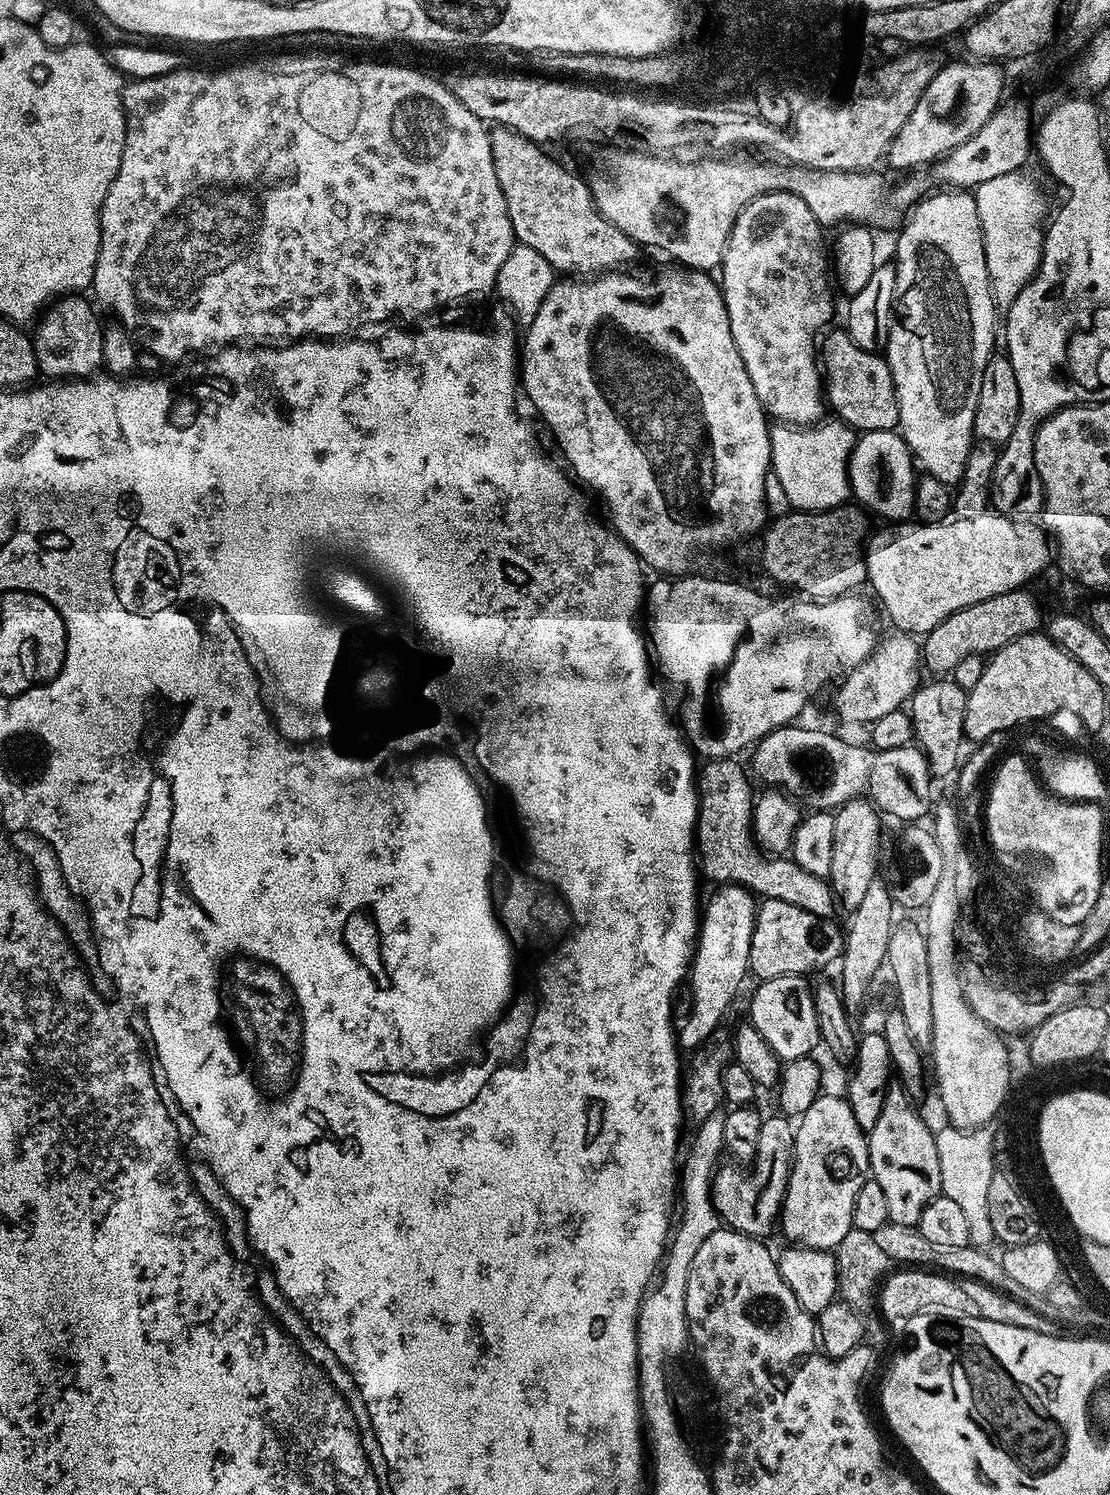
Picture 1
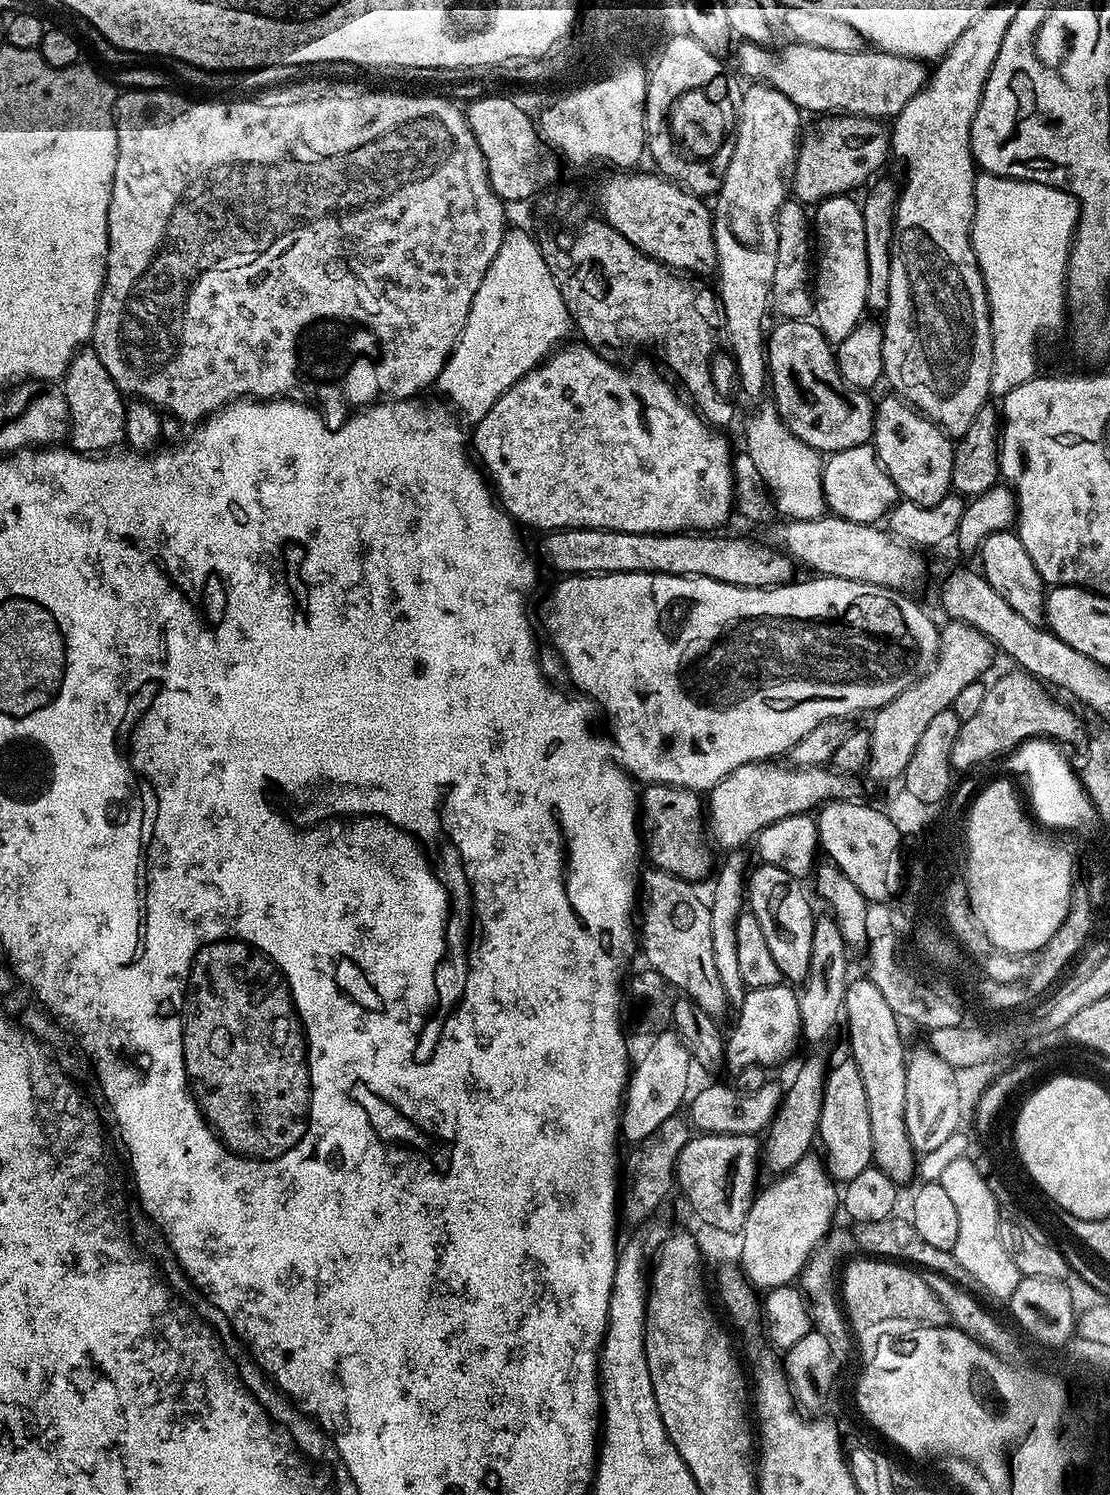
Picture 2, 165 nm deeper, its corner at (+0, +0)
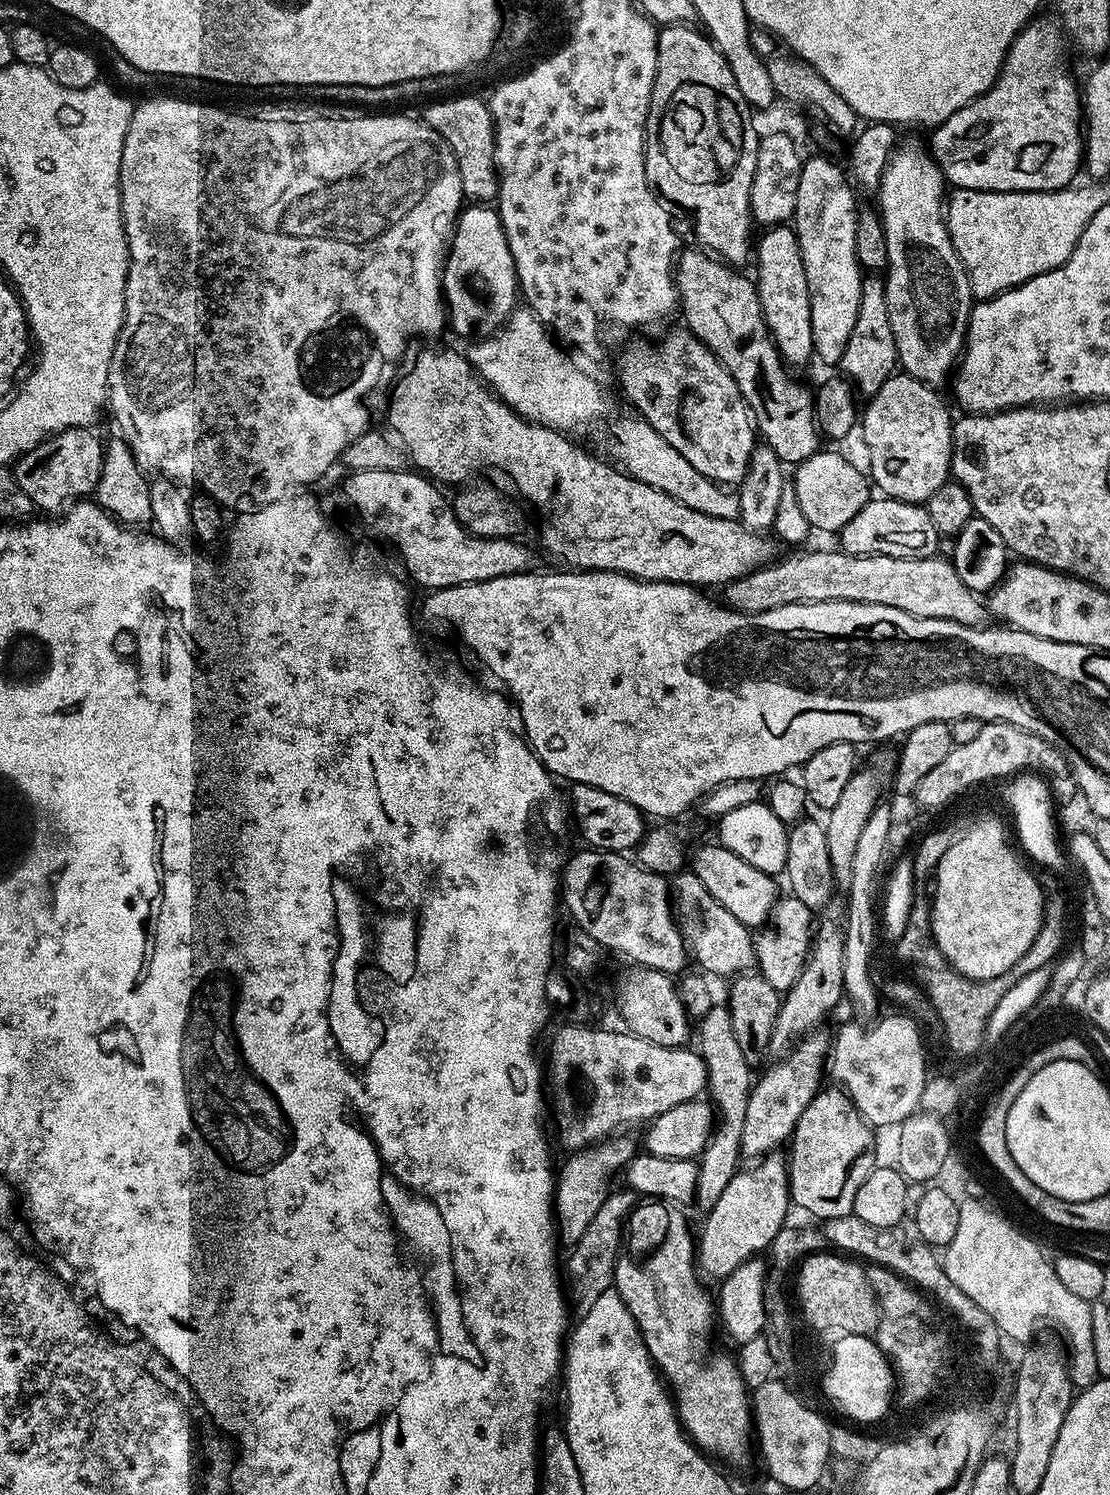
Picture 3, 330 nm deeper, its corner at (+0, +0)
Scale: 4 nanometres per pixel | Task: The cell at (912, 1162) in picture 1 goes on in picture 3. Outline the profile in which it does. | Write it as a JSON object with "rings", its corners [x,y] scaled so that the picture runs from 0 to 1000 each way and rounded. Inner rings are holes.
{"rings":[[[790,537],[789,541],[780,547],[780,553],[773,560],[773,567],[769,568],[769,582],[766,590],[762,592],[764,597],[764,618],[760,621],[760,665],[775,674],[786,674],[791,668],[791,658],[786,656],[786,633],[791,626],[791,597],[789,599],[789,588],[794,585],[791,577],[794,576],[795,568],[805,549],[803,537]]]}

